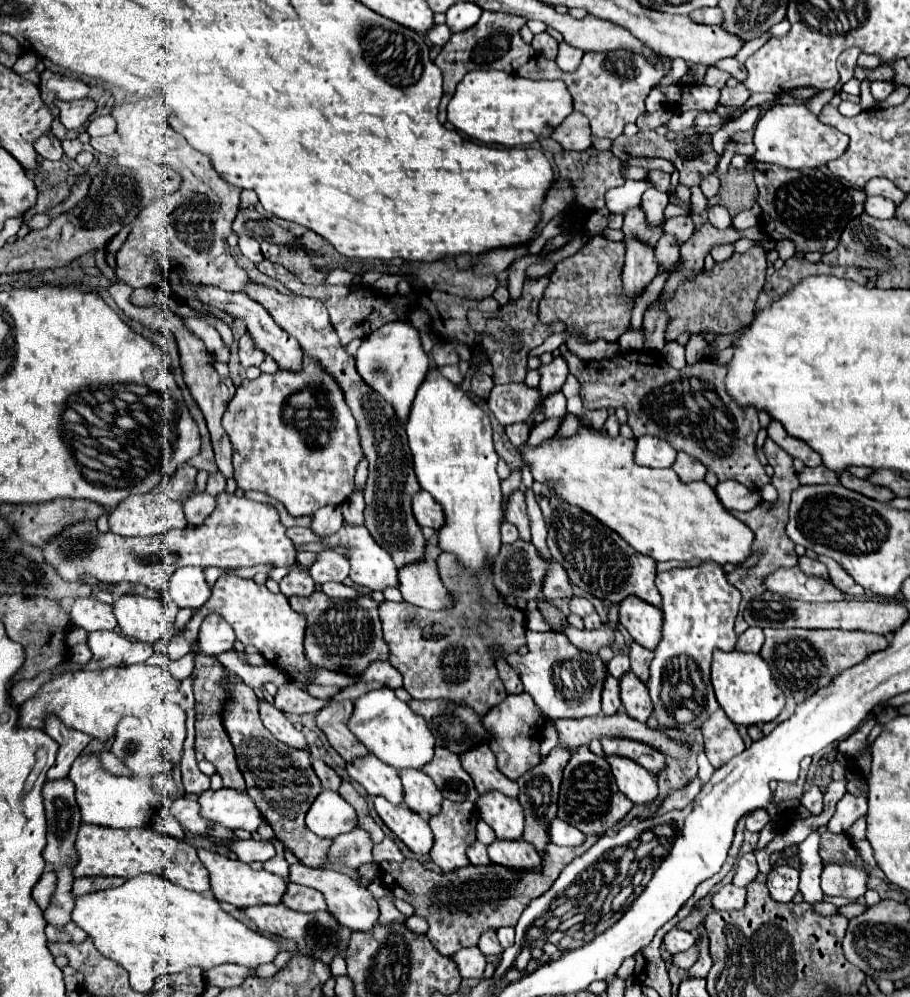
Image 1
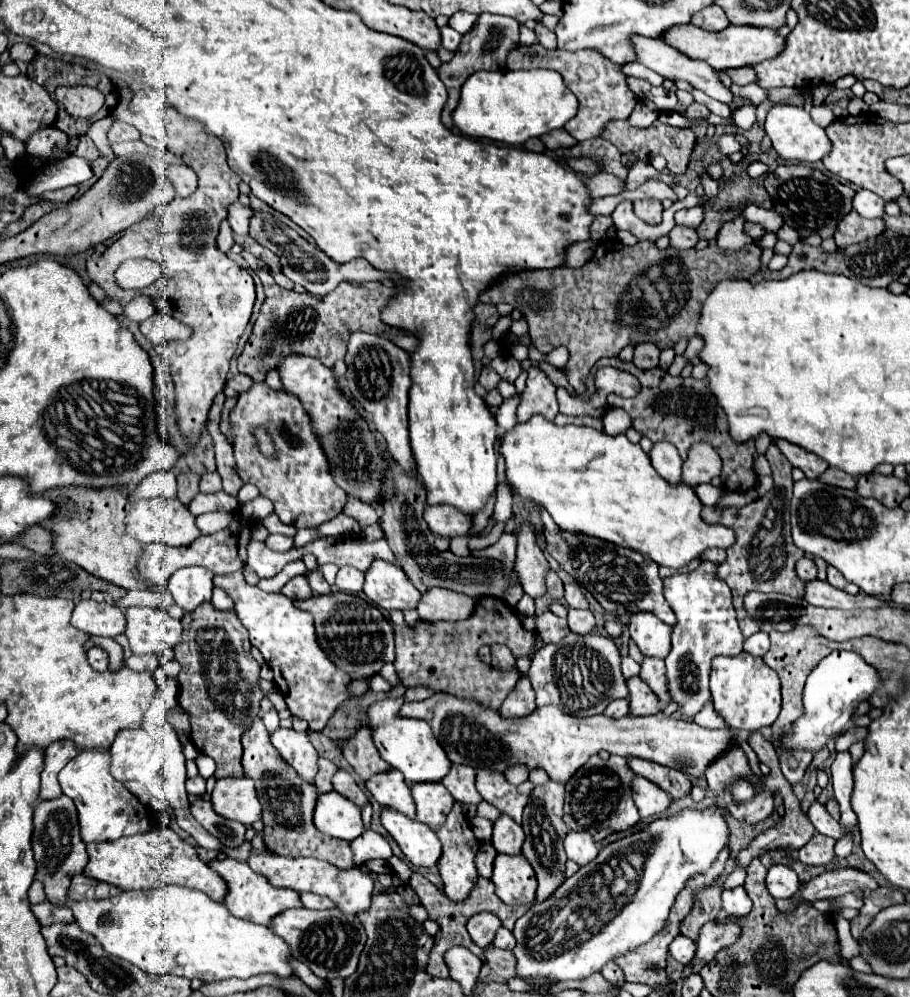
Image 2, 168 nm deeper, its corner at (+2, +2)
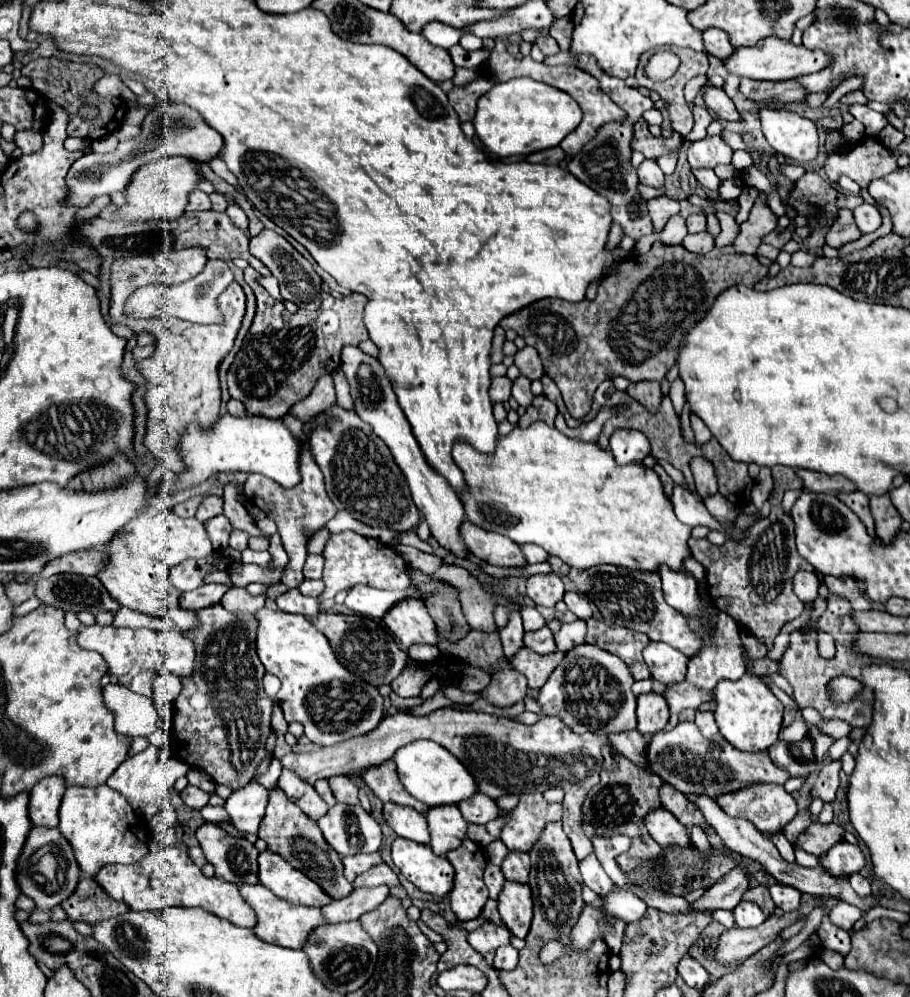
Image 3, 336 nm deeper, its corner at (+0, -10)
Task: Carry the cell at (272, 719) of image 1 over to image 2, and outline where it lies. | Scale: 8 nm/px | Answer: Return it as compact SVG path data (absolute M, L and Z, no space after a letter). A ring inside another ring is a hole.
M278 729L272 735L272 745L278 749L280 757L286 759L296 773L314 785L314 777L318 771L318 755L306 733L296 733L294 729Z

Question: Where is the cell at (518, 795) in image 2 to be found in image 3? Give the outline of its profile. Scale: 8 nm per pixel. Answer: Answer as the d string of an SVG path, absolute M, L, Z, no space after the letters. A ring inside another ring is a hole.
M528 793L522 795L520 805L516 805L514 811L500 809L500 819L506 821L500 835L506 847L530 851L534 839L538 839L538 831L542 831L542 825L562 819L562 805L546 803L542 793Z

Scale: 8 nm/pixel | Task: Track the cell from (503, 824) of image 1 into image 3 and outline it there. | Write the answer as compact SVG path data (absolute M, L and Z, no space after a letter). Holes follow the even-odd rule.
M508 851L502 863L502 873L508 881L518 881L518 883L528 883L528 873L530 873L530 857L528 853L522 851Z

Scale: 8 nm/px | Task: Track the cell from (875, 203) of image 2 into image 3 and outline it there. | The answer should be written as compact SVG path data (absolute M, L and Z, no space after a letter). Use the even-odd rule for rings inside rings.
M862 203L860 207L854 209L854 219L862 233L872 233L882 225L882 215L874 205L868 205L868 203Z

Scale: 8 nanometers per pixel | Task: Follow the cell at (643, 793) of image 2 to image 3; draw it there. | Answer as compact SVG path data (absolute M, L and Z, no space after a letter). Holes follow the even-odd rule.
M664 807L652 809L650 815L646 815L644 825L648 833L654 837L654 841L658 841L662 847L670 847L670 845L686 847L690 843L690 835L686 827Z

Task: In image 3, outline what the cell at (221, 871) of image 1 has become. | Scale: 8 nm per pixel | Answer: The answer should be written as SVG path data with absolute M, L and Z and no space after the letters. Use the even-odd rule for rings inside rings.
M242 883L240 887L240 895L242 899L254 909L256 913L256 925L252 927L254 935L264 939L266 943L274 943L274 945L282 945L282 947L290 947L290 949L300 949L302 943L306 941L308 933L312 929L316 929L318 925L324 925L324 919L320 915L318 907L306 907L306 905L290 905L282 899L278 899L270 889L262 887L262 885L250 885L250 883Z

